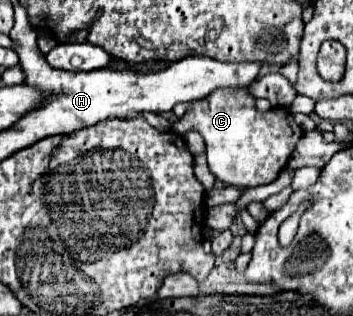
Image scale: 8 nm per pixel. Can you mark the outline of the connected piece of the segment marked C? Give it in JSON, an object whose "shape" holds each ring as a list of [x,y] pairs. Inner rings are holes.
{"shape":[[[221,88],[203,100],[191,102],[193,108],[171,126],[177,134],[197,130],[205,138],[209,168],[225,184],[253,188],[275,182],[295,150],[297,136],[303,136],[301,126],[297,130],[297,122],[289,110],[273,108],[259,112],[253,102],[255,98],[245,88]]]}

